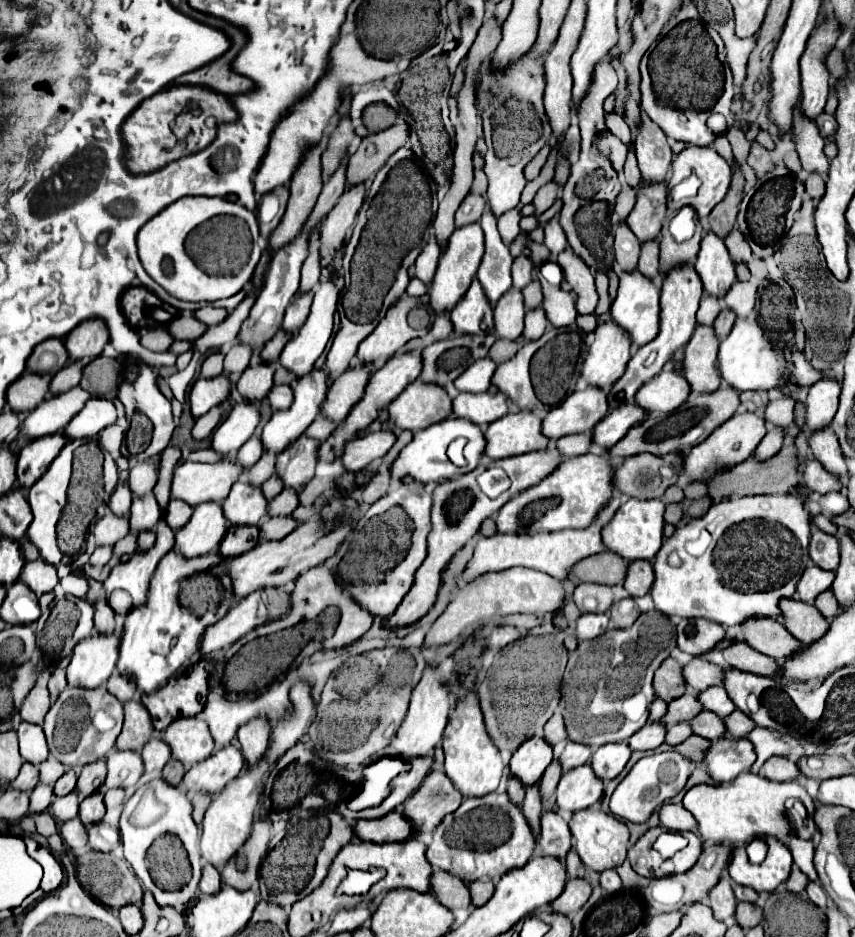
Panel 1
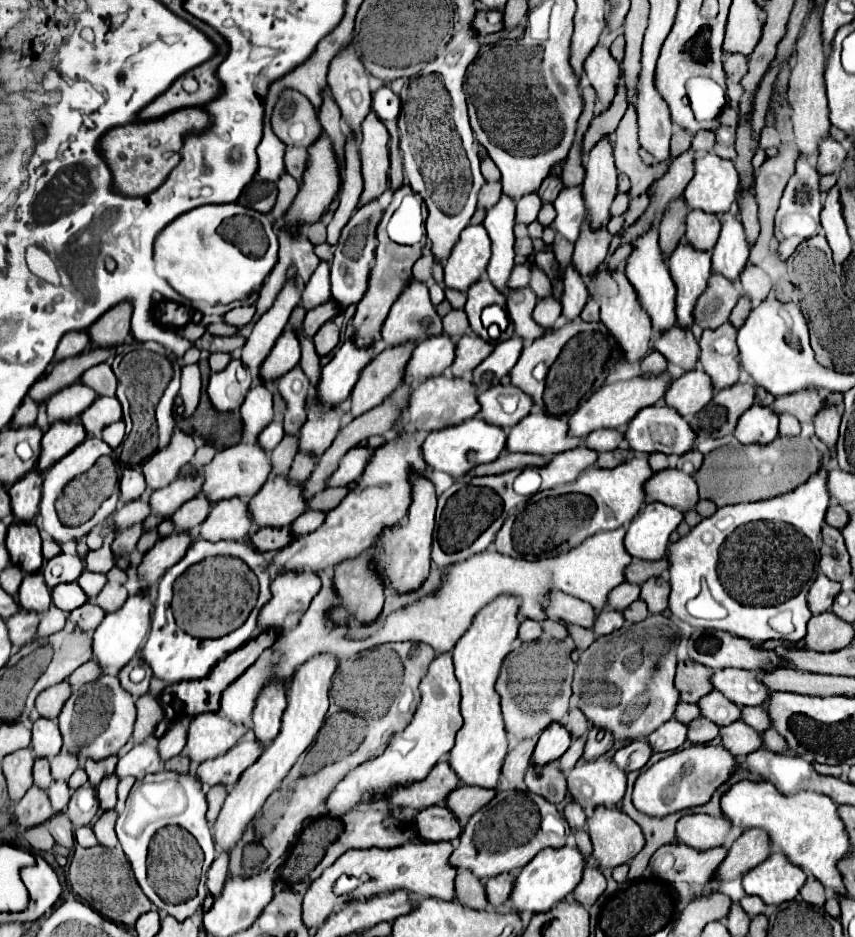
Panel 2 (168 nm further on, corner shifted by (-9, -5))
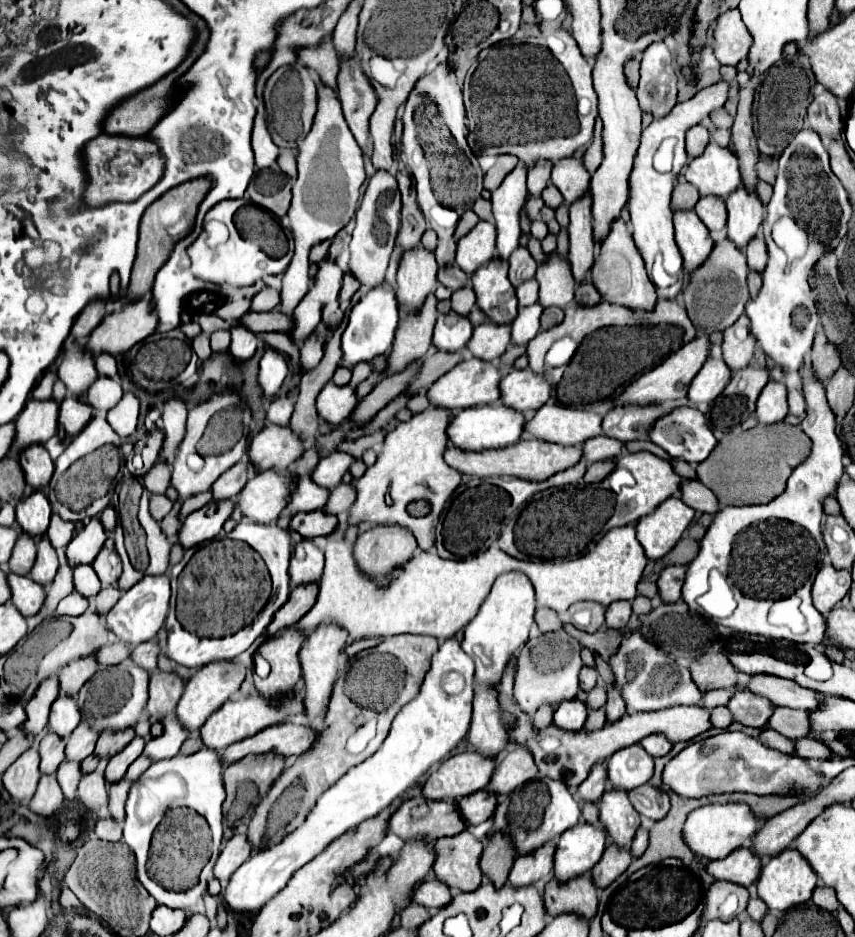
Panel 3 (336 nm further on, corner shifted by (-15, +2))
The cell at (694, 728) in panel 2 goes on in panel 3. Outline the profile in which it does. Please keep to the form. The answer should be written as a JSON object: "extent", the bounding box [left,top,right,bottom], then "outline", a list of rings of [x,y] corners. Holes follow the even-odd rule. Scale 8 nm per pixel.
{"extent":[711,707,733,729],"outline":[[[715,707],[711,711],[711,723],[713,723],[713,727],[727,729],[731,725],[731,721],[733,721],[733,717],[731,717],[731,711],[727,707]]]}

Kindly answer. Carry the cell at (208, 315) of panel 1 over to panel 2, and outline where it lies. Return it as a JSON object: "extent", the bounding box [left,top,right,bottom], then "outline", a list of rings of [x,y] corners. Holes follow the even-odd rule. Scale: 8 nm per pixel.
{"extent":[223,306,255,328],"outline":[[[249,306],[249,308],[233,308],[233,310],[229,310],[223,316],[223,322],[225,324],[231,324],[235,328],[241,328],[241,326],[245,326],[245,324],[251,322],[253,314],[255,314],[255,306]]]}

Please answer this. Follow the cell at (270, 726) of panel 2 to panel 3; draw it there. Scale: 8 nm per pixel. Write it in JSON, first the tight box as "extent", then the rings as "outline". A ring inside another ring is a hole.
{"extent":[253,627,303,701],"outline":[[[287,627],[279,635],[271,635],[261,643],[259,653],[271,663],[271,673],[267,679],[261,679],[257,675],[253,677],[257,691],[265,695],[269,701],[279,701],[285,693],[293,691],[297,681],[301,679],[301,665],[297,653],[303,641],[303,631]]]}

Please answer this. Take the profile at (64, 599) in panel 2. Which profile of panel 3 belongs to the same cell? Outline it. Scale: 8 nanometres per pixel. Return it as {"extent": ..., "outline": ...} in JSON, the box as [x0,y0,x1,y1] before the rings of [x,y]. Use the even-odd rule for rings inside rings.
{"extent":[75,565,101,597],"outline":[[[77,565],[75,567],[75,591],[83,591],[83,595],[93,597],[101,589],[99,577],[91,565]]]}

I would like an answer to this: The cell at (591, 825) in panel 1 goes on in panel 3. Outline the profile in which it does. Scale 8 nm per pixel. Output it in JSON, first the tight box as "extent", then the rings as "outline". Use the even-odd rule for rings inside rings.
{"extent":[599,789,639,847],"outline":[[[611,789],[603,793],[599,801],[599,821],[619,847],[631,845],[639,827],[639,815],[627,797],[627,791]]]}

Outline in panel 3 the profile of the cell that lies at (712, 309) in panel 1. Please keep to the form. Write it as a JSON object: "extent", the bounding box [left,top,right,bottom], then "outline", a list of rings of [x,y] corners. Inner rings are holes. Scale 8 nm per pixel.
{"extent":[683,239,749,335],"outline":[[[723,239],[713,245],[709,257],[689,275],[689,285],[683,289],[687,315],[693,321],[697,333],[709,335],[713,331],[723,331],[743,315],[749,301],[747,273],[749,267],[745,263],[745,253],[737,249],[731,239]]]}

